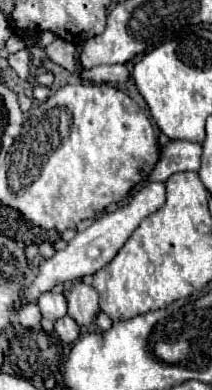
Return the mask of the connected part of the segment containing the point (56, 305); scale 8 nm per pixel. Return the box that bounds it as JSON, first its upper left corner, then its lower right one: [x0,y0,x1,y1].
[38,293,66,321]

